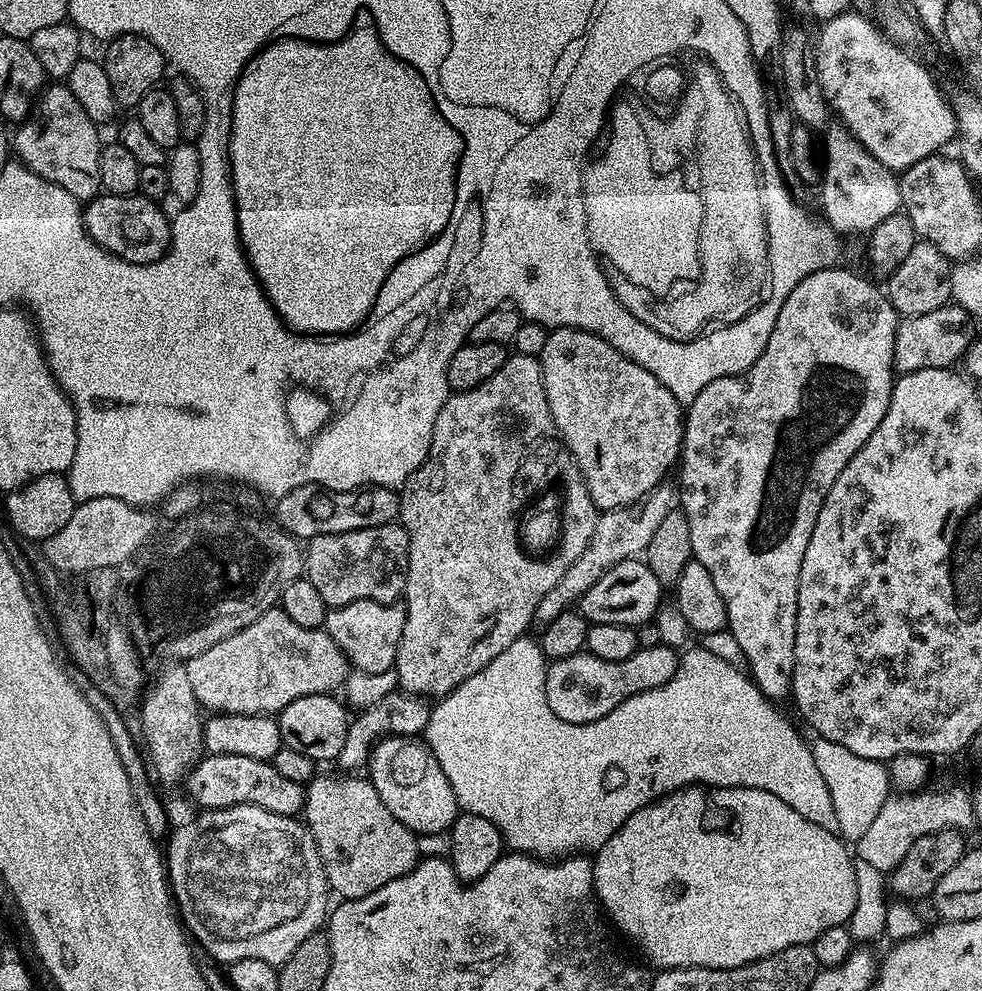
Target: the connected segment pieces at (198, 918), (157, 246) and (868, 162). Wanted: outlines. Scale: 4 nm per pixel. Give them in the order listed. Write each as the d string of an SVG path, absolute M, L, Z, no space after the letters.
M239 804L229 808L213 808L201 811L199 815L197 820L182 825L176 833L173 831L171 833L172 841L169 842L168 848L166 844L166 871L172 895L178 905L179 915L182 917L187 931L191 933L194 940L194 935L196 935L195 943L197 945L200 943L213 956L209 957L221 965L227 966L242 958L262 958L262 962L270 962L277 966L283 964L290 958L290 954L294 954L294 950L298 950L298 946L302 946L302 942L306 942L306 938L310 938L310 934L321 931L330 912L328 879L324 876L324 863L320 860L320 851L316 849L312 833L299 819L282 814L270 814L270 810L262 810L258 806L249 804Z
M101 194L83 205L84 228L88 236L105 252L134 264L154 263L161 260L172 244L170 216L160 209L154 200L133 194L131 196L109 196Z
M839 122L831 123L825 129L825 156L822 157L822 177L820 181L821 215L839 235L867 234L874 226L901 209L899 177L878 162L869 151L845 130Z

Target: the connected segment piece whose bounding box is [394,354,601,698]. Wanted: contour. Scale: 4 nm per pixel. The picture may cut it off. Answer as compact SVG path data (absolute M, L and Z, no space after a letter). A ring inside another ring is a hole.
M517 354L509 355L508 361L497 372L490 374L490 378L486 378L486 382L482 382L465 392L452 392L448 401L442 406L442 410L434 422L434 434L430 442L430 450L423 466L404 483L404 487L399 489L398 492L400 496L398 520L408 532L408 577L404 583L404 595L402 597L406 622L402 626L402 638L398 642L398 654L394 665L399 687L403 691L421 698L433 698L432 696L443 698L449 692L454 691L459 684L466 682L466 678L478 674L486 665L494 662L494 658L498 658L498 654L502 654L502 650L506 650L506 646L510 646L510 642L514 642L519 636L525 635L529 631L528 627L534 624L536 620L538 602L542 602L542 598L546 598L546 594L550 590L554 590L554 586L558 586L562 574L566 574L566 570L570 570L570 566L574 566L574 558L578 558L578 554L582 554L586 551L586 546L590 546L590 538L594 535L594 526L598 526L601 509L596 507L594 498L590 498L590 490L586 486L584 476L579 468L564 476L564 480L570 481L568 516L567 518L561 518L559 543L556 544L551 555L547 558L533 558L529 555L520 545L517 536L517 524L512 520L510 485L512 485L512 472L516 472L516 463L520 460L522 445L528 444L530 434L538 434L541 430L547 430L548 419L551 416L539 359L534 356Z

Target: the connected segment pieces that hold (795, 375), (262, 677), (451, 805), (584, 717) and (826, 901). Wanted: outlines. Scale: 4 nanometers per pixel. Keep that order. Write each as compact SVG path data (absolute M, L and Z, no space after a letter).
M843 266L823 268L822 270L815 271L814 274L807 275L802 282L798 282L798 286L794 286L788 291L786 302L782 302L782 310L776 312L778 314L778 322L774 322L774 331L770 334L770 342L766 342L766 350L762 350L762 354L758 354L758 362L754 362L754 366L750 366L741 376L727 376L726 378L718 378L714 382L710 382L710 386L706 386L706 390L702 390L702 394L698 394L698 398L694 398L694 402L687 405L686 408L686 415L684 417L684 447L680 449L680 459L678 461L678 473L680 472L680 480L678 479L678 504L683 512L688 515L688 521L690 522L692 555L702 566L706 566L710 578L714 578L714 586L718 586L718 594L722 594L722 598L726 602L726 614L728 615L726 628L727 631L732 632L735 641L742 648L747 664L746 668L752 677L752 681L762 690L762 694L773 702L787 701L792 690L794 638L796 637L796 615L798 614L798 582L800 581L800 571L802 570L802 558L806 558L806 546L810 546L810 534L814 534L814 522L818 522L818 510L822 510L822 502L826 498L830 486L834 486L834 478L838 478L838 474L842 474L846 462L850 462L850 458L854 458L854 454L858 454L858 450L862 450L866 438L870 438L870 434L874 434L874 430L878 430L878 422L882 422L882 418L890 406L894 383L894 338L896 337L901 317L896 313L891 302L888 301L885 289L883 287L875 288L871 284L873 281L871 279L868 280L850 270L844 269Z
M279 606L262 614L262 618L232 631L236 632L222 637L221 640L213 639L210 650L202 650L202 654L186 662L194 698L200 703L201 709L209 713L229 712L243 716L278 714L286 706L290 706L294 698L306 698L310 694L326 696L335 693L349 676L348 659L344 657L344 651L334 642L334 638L330 638L327 632L319 628L298 626L298 622L291 620Z
M385 736L376 742L366 765L367 775L378 790L378 798L386 802L386 810L411 832L424 835L447 833L458 815L458 805L450 778L442 774L438 758L423 739L414 736Z
M637 647L636 653L622 662L606 662L602 658L592 655L585 650L574 654L570 658L551 661L546 668L546 702L550 702L550 710L562 718L562 722L571 724L589 724L614 710L626 698L639 692L650 690L654 686L662 686L666 680L674 678L680 665L680 656L677 649L668 647L641 648Z
M693 786L679 788L661 800L646 805L642 810L630 814L626 822L595 853L592 860L592 877L596 887L596 898L607 919L612 920L644 951L644 956L660 970L670 968L737 968L772 956L799 944L811 945L828 928L847 925L857 910L858 886L853 866L853 853L849 845L831 827L809 822L802 818L794 806L786 806L778 794L757 788L710 788Z

